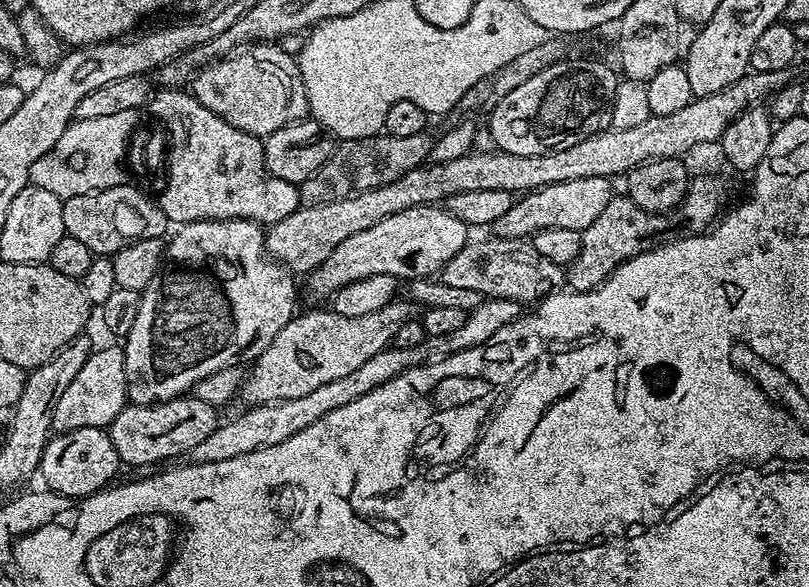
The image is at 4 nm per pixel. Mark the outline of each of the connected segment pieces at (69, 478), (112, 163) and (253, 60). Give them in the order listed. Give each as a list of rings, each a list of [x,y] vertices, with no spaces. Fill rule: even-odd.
[[[86,426],[82,430],[62,432],[49,439],[48,445],[42,450],[38,476],[39,479],[44,479],[43,487],[47,491],[57,492],[59,496],[83,498],[93,496],[95,492],[100,492],[103,488],[109,487],[117,479],[116,471],[121,471],[121,468],[118,450],[114,446],[110,434],[105,429]]]
[[[121,110],[106,118],[73,119],[62,138],[54,142],[54,150],[42,154],[30,166],[31,187],[50,190],[50,194],[65,201],[71,196],[85,196],[124,183],[124,151],[128,148],[128,135],[137,131],[136,118],[137,110]]]
[[[257,42],[241,47],[223,60],[215,60],[207,68],[201,68],[190,81],[193,98],[202,102],[206,110],[214,110],[218,118],[230,122],[230,126],[238,126],[238,130],[261,138],[274,134],[274,130],[282,130],[282,126],[305,119],[309,115],[308,95],[298,71],[297,57],[280,47],[284,46],[276,42]]]

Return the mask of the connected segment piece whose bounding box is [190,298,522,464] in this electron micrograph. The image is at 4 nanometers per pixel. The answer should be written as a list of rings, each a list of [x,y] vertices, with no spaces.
[[[484,298],[479,306],[472,312],[465,315],[462,326],[458,330],[450,330],[448,336],[430,336],[423,344],[413,348],[397,348],[389,346],[383,348],[372,358],[362,362],[354,374],[346,374],[346,378],[334,378],[334,382],[326,382],[326,386],[318,386],[318,390],[310,394],[302,394],[300,398],[279,400],[273,404],[253,404],[243,409],[241,416],[233,420],[221,423],[190,454],[191,463],[201,464],[202,462],[224,462],[226,458],[238,458],[238,454],[250,454],[259,448],[266,446],[278,446],[278,442],[286,442],[286,438],[294,438],[298,430],[306,430],[310,422],[316,422],[322,418],[322,414],[330,414],[330,410],[338,410],[338,406],[346,406],[346,402],[354,402],[362,398],[370,390],[390,382],[398,374],[410,370],[419,364],[429,363],[439,357],[449,356],[452,352],[470,350],[474,346],[487,344],[502,326],[510,326],[522,314],[522,306],[517,300],[506,298]]]

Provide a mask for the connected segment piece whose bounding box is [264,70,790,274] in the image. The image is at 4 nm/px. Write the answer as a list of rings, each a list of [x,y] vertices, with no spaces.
[[[782,70],[749,71],[738,78],[738,82],[726,86],[726,90],[718,90],[718,94],[709,96],[697,96],[674,114],[653,115],[639,126],[630,126],[630,130],[609,127],[582,138],[582,142],[574,142],[574,146],[546,154],[471,150],[462,158],[454,158],[451,162],[425,162],[419,168],[402,174],[402,178],[394,178],[394,182],[386,186],[366,188],[334,202],[297,208],[294,214],[282,218],[267,229],[264,246],[272,259],[280,261],[293,273],[311,274],[318,266],[322,266],[322,262],[326,262],[326,258],[330,258],[330,254],[334,254],[334,250],[342,242],[346,242],[346,238],[374,226],[374,222],[382,222],[382,218],[390,218],[390,214],[398,214],[414,206],[439,205],[459,192],[506,190],[513,194],[523,194],[542,186],[570,182],[574,178],[623,177],[631,168],[645,164],[647,160],[661,160],[671,156],[680,158],[685,155],[683,152],[691,153],[697,144],[719,141],[728,121],[738,113],[767,101],[773,93],[786,87],[789,81],[789,73]]]

